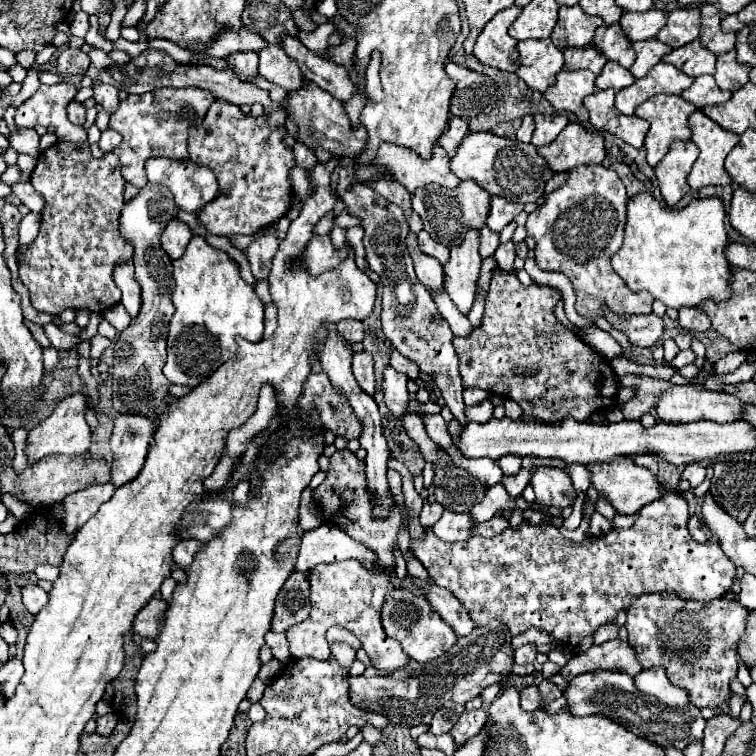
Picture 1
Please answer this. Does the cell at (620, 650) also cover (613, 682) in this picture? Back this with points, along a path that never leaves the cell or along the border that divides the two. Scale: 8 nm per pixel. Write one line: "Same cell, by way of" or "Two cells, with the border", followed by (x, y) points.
Two cells, with the border (569, 679), (575, 679), (578, 675), (583, 675), (584, 673), (595, 671), (596, 669), (603, 669), (606, 671), (619, 671), (633, 676)

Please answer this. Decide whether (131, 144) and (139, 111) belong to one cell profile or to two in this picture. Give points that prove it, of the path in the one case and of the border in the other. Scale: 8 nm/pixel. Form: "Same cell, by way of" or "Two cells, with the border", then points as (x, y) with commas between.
Same cell, by way of (139, 125)

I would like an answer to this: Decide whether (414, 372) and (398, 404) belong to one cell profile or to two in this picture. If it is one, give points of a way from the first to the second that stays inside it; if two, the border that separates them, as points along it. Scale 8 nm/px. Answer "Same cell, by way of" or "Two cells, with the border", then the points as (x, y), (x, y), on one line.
Two cells, with the border (390, 366), (396, 369), (396, 371), (404, 373), (404, 375), (407, 375), (409, 378)

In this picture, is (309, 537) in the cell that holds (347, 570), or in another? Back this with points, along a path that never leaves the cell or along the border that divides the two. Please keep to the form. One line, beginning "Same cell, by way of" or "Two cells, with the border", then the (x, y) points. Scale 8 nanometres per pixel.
Two cells, with the border (308, 573), (321, 564), (332, 564), (345, 560), (356, 560), (365, 570), (373, 573), (380, 572)

